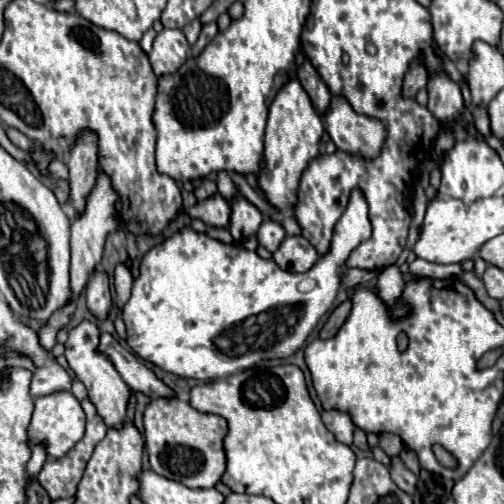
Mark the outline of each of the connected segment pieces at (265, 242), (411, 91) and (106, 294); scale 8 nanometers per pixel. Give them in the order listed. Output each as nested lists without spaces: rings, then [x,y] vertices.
[[[264,220],[260,224],[260,228],[258,228],[258,234],[256,234],[258,242],[268,252],[274,252],[280,246],[280,242],[284,240],[284,236],[286,236],[286,232],[284,232],[284,228],[276,220]]]
[[[414,62],[408,70],[408,74],[404,76],[404,84],[402,84],[402,96],[404,98],[414,98],[418,90],[426,88],[428,82],[428,72],[420,62]]]
[[[96,272],[88,286],[86,286],[86,304],[88,310],[98,318],[106,320],[112,308],[112,298],[110,298],[110,286],[108,286],[108,276]]]

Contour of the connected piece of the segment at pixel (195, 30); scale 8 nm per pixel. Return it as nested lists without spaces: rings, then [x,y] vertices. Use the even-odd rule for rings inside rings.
[[[196,18],[196,20],[192,20],[190,24],[186,24],[186,26],[182,28],[182,32],[184,32],[184,36],[186,36],[186,40],[188,40],[190,44],[194,44],[194,42],[198,40],[200,28],[202,28],[202,22],[200,22],[198,18]]]

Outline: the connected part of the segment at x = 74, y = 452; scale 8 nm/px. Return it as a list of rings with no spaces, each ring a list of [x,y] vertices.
[[[88,398],[82,402],[82,408],[88,418],[84,438],[60,460],[46,460],[44,468],[38,474],[38,484],[48,492],[52,500],[72,498],[76,494],[76,486],[84,472],[84,464],[92,456],[92,448],[96,448],[96,444],[106,436],[108,430]]]

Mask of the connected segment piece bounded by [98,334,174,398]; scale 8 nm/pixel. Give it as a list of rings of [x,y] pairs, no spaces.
[[[100,334],[98,352],[104,354],[114,364],[114,368],[118,370],[118,374],[122,376],[122,380],[128,384],[132,392],[142,392],[148,398],[172,398],[174,396],[174,390],[168,388],[162,380],[158,380],[156,374],[148,370],[144,364],[138,364],[138,358],[132,352],[124,350],[114,336]]]

